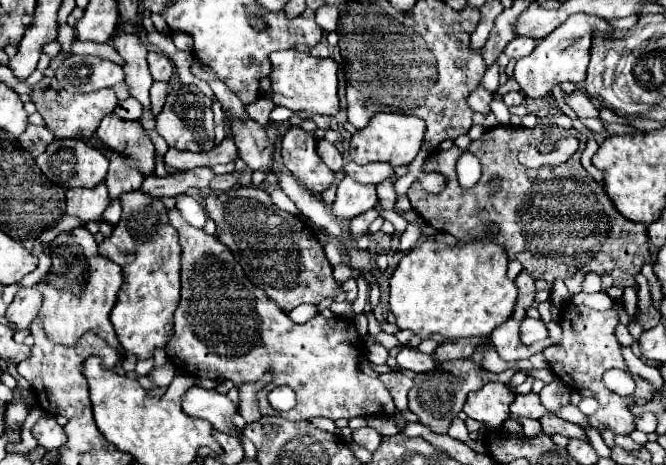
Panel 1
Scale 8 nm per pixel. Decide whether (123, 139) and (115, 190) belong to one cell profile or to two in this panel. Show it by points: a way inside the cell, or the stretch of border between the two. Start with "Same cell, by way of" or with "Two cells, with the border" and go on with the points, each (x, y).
Two cells, with the border (105, 152), (111, 151), (122, 154), (132, 167), (135, 167), (146, 177)

